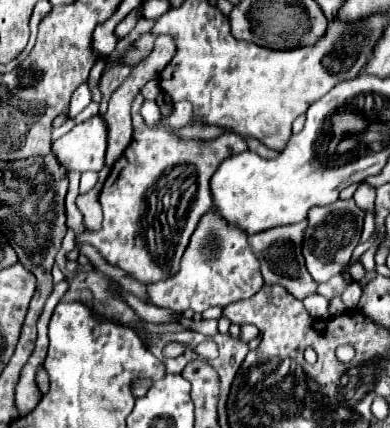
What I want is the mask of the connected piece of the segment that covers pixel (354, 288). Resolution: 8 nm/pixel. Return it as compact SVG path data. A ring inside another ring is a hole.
M359 282L349 284L349 286L345 288L345 292L343 292L343 302L345 302L347 310L355 310L359 298L361 298L361 284L359 284Z

